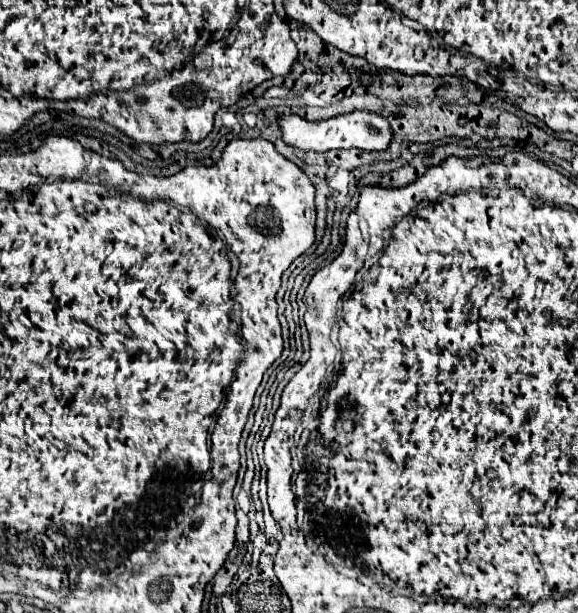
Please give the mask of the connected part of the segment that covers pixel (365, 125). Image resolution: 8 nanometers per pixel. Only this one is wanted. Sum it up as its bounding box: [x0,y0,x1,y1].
[279,111,393,151]

